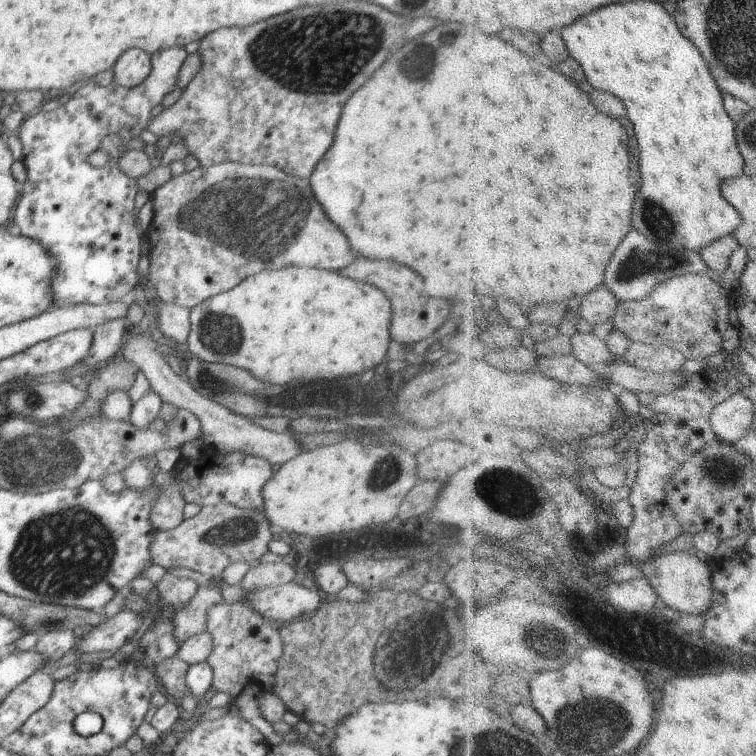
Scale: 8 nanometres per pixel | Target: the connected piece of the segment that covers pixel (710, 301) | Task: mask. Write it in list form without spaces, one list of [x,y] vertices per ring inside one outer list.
[[[690,273],[659,284],[645,299],[620,305],[612,322],[632,341],[662,345],[683,352],[686,358],[714,356],[724,350],[724,336],[730,328],[730,294],[709,273]]]

